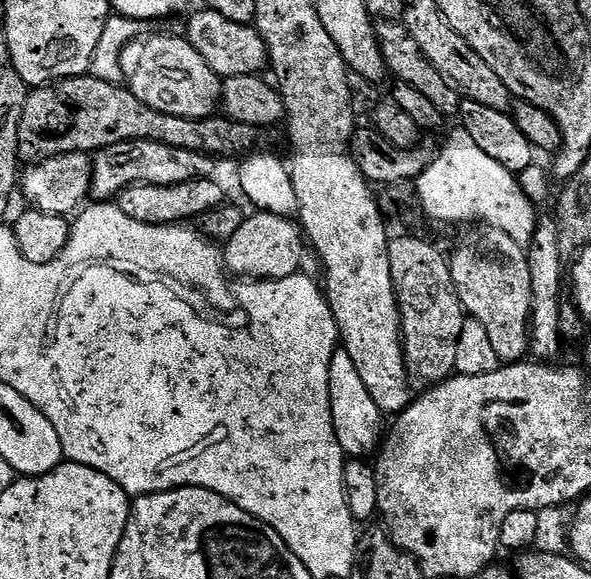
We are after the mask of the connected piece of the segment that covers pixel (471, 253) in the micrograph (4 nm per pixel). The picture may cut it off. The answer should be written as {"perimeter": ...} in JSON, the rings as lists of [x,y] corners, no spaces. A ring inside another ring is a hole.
{"perimeter":[[[488,234],[484,244],[464,244],[450,256],[452,281],[460,304],[471,319],[482,322],[494,354],[504,364],[523,361],[530,352],[532,291],[530,270],[522,245],[514,238]],[[488,248],[500,256],[487,256]]]}

